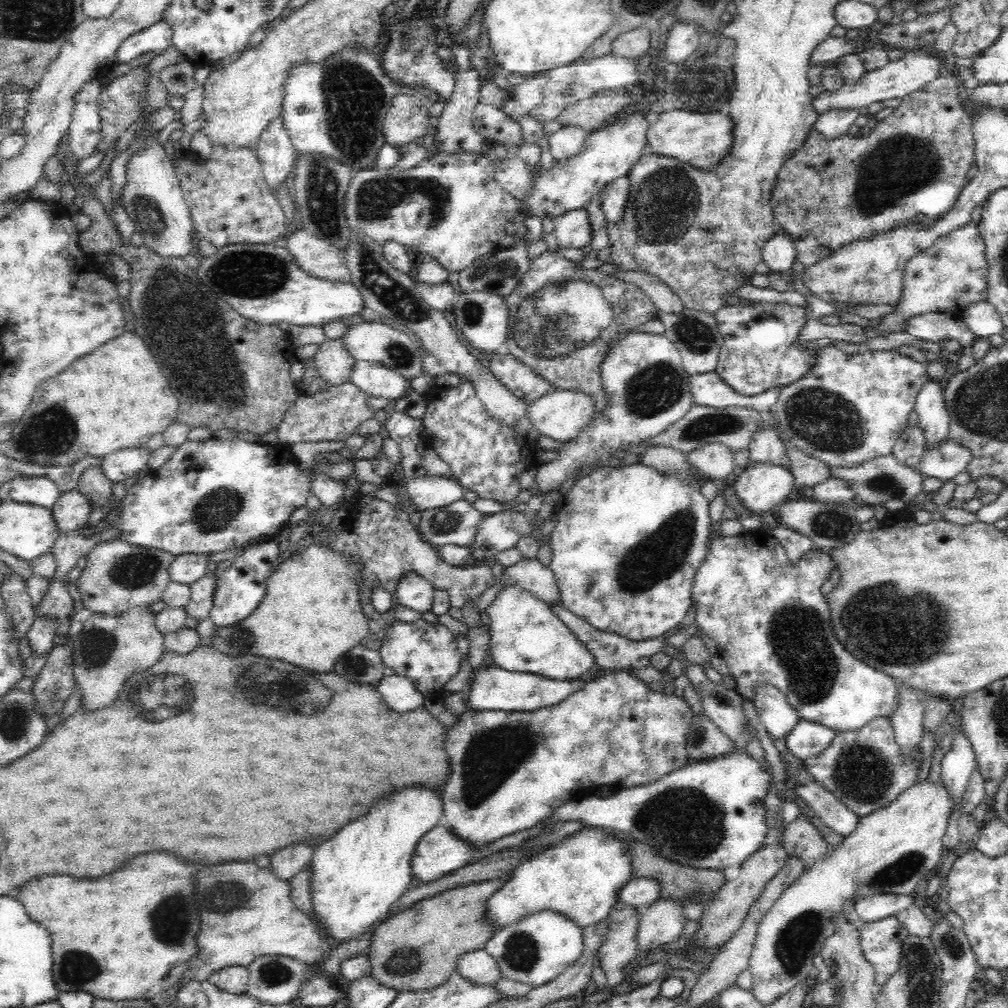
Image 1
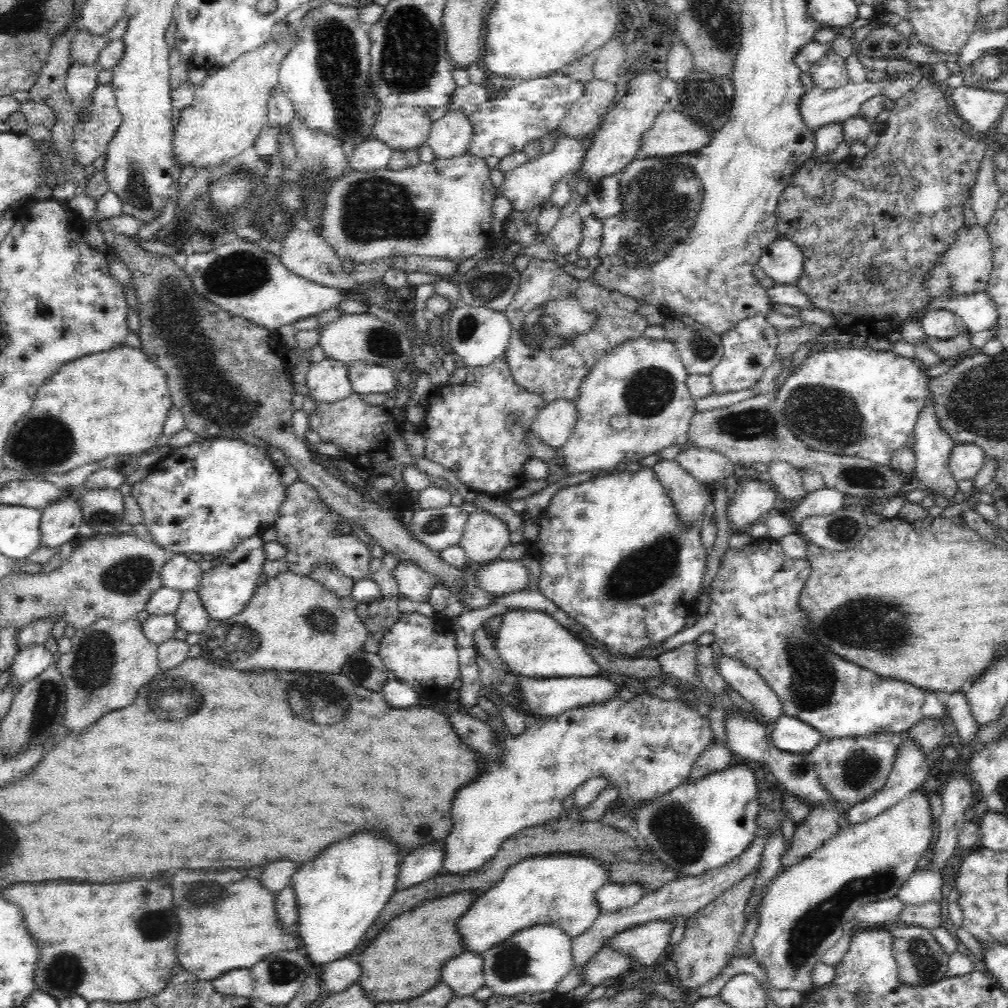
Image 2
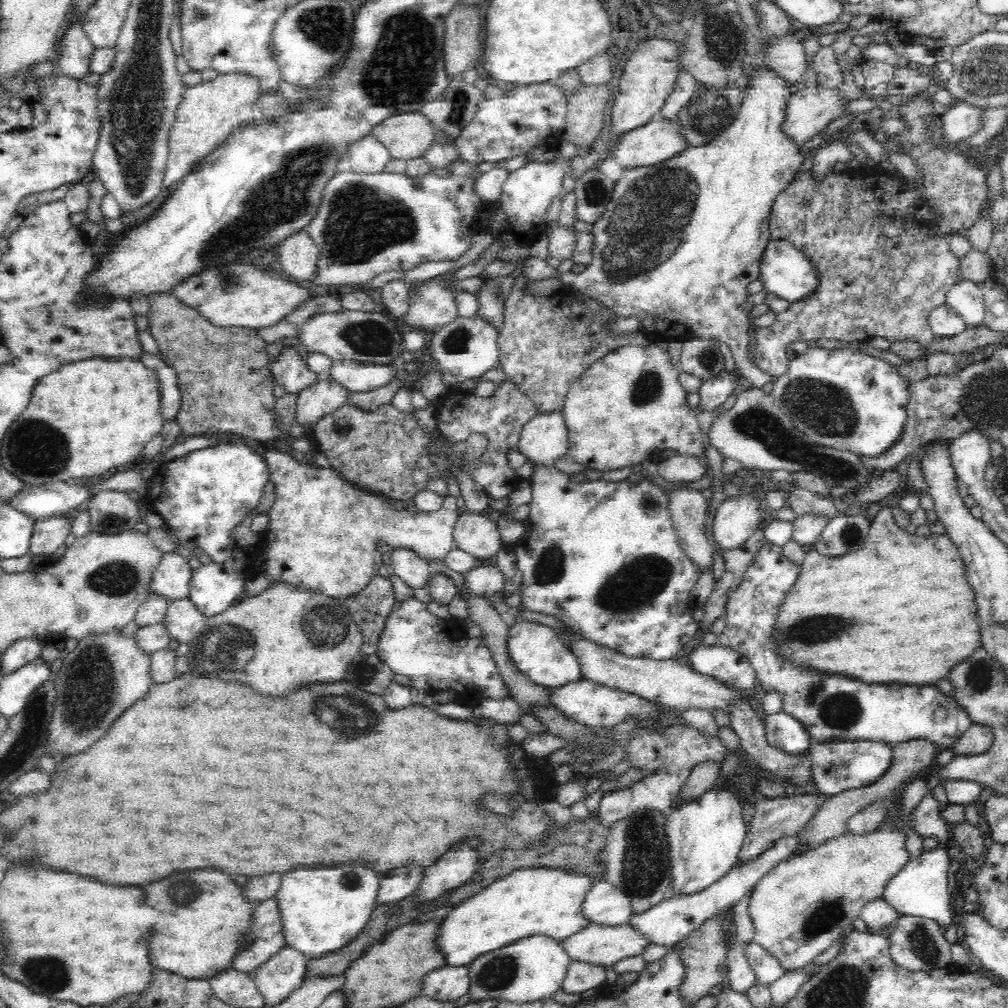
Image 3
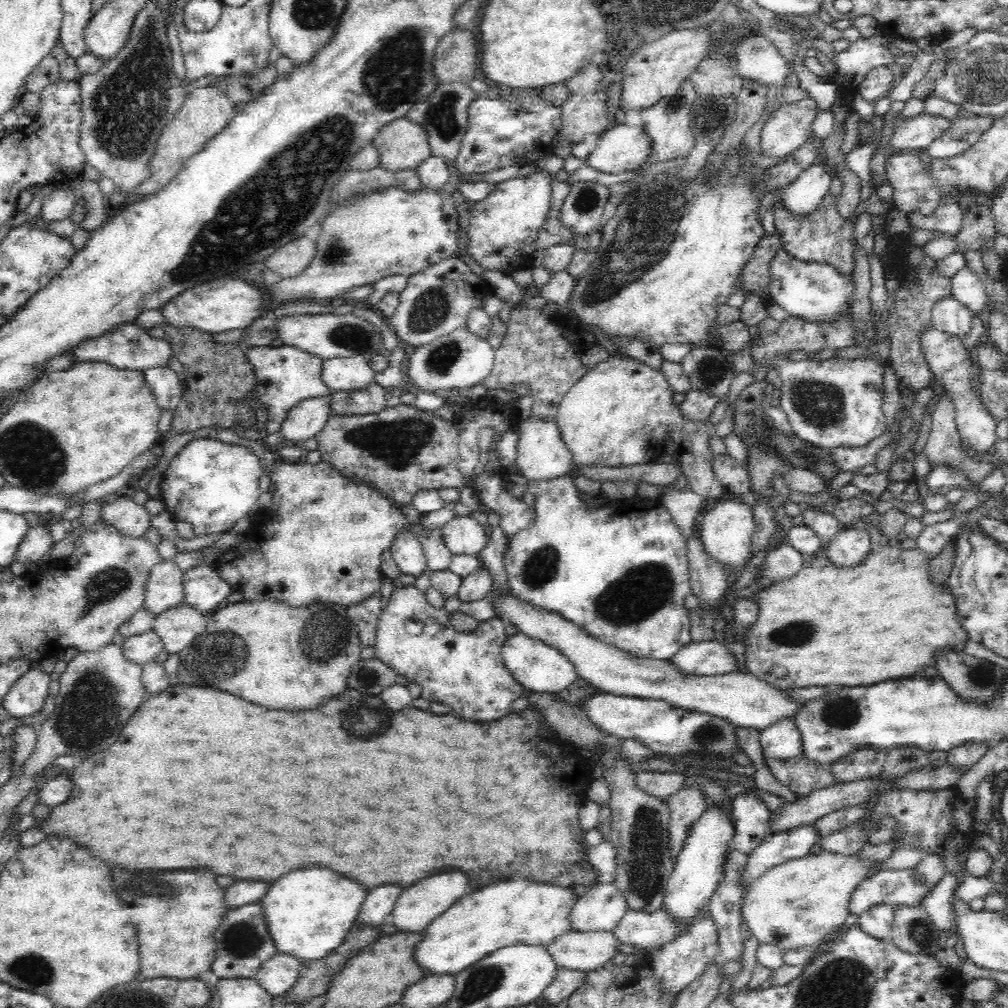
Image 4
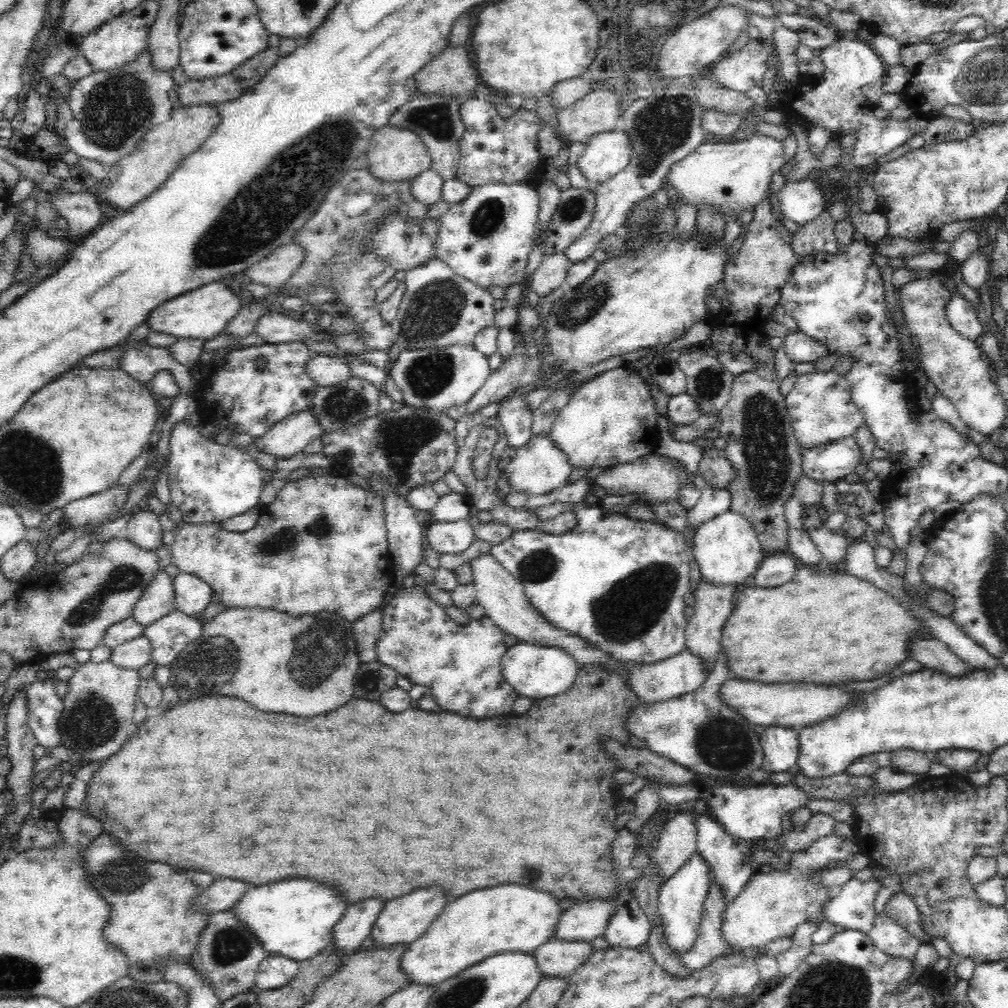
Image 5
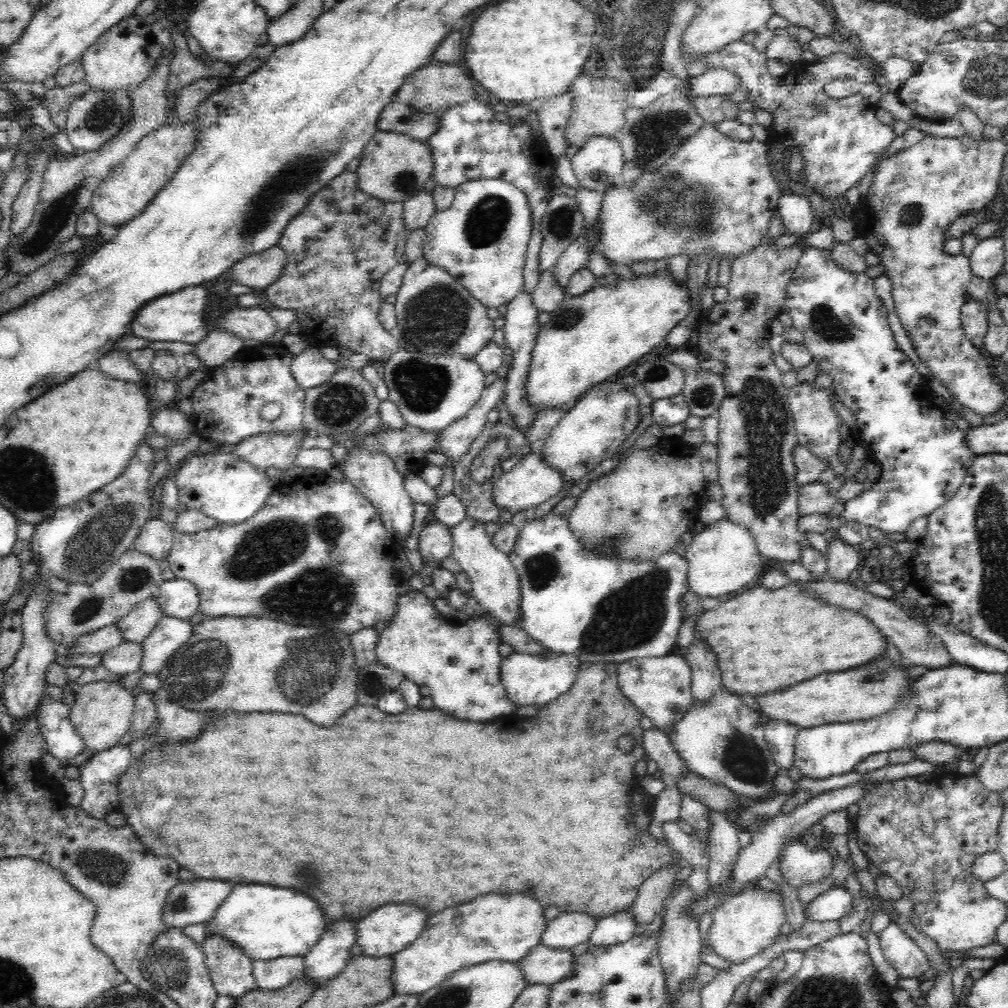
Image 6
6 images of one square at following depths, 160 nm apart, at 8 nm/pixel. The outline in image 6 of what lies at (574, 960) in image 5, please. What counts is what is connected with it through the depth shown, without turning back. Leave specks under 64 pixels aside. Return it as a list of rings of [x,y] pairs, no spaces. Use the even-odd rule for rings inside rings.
[[[538,944],[524,959],[518,962],[527,984],[550,986],[570,976],[573,954],[569,950],[548,949]]]

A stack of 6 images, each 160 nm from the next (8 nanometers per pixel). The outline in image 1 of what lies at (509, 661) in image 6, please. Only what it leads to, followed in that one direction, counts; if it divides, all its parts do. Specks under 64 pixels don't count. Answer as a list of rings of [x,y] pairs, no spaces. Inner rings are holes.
[[[520,587],[502,588],[486,610],[491,622],[489,648],[498,667],[551,680],[580,679],[594,671],[595,660],[578,637],[550,611],[548,603]]]

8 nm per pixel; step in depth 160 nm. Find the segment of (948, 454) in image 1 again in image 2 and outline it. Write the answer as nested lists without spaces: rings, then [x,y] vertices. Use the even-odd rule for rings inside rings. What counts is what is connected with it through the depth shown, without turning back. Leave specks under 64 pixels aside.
[[[958,444],[949,457],[949,468],[957,482],[972,481],[983,468],[985,453],[976,444]]]

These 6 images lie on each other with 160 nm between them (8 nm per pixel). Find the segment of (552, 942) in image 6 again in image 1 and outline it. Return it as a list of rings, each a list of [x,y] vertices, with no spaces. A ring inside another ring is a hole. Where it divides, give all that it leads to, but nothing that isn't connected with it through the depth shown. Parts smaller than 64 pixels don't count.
[[[634,877],[619,891],[617,903],[634,908],[648,907],[659,898],[659,885],[650,878]]]

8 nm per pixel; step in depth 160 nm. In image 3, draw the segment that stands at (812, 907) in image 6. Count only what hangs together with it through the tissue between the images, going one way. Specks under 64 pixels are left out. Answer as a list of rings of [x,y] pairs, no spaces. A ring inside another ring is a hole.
[[[944,843],[931,851],[923,851],[918,860],[908,860],[900,871],[888,880],[880,899],[890,904],[899,915],[926,918],[935,921],[940,927],[950,928],[957,914],[949,912],[949,895],[951,885],[950,870],[954,864],[944,849]]]

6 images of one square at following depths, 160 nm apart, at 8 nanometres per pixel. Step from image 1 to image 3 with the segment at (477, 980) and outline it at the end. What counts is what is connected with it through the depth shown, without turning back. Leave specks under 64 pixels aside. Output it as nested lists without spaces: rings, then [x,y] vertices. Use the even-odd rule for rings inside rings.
[[[445,965],[424,976],[420,990],[428,998],[450,1002],[464,996],[470,986],[471,977],[466,965]]]

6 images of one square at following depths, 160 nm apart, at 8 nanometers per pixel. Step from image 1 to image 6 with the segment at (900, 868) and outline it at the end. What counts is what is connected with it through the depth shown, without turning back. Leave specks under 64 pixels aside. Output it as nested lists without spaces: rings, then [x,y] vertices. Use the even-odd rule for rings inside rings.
[[[746,890],[714,911],[707,933],[710,949],[718,957],[733,964],[744,964],[752,956],[769,948],[775,941],[782,922],[785,922],[782,896],[768,890]]]

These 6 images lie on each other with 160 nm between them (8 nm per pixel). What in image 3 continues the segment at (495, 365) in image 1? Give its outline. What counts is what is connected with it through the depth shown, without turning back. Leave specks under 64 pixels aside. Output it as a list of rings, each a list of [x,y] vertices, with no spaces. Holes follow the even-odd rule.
[[[508,381],[508,384],[498,386],[496,394],[490,398],[465,394],[452,394],[440,402],[438,414],[436,414],[438,436],[444,438],[446,447],[467,440],[472,434],[480,433],[488,437],[488,450],[482,453],[478,466],[470,469],[474,484],[478,485],[491,499],[500,500],[507,498],[514,490],[512,486],[488,486],[488,484],[514,484],[521,480],[511,470],[510,452],[519,448],[519,439],[524,424],[528,423],[534,416],[537,416],[536,405],[515,384]]]

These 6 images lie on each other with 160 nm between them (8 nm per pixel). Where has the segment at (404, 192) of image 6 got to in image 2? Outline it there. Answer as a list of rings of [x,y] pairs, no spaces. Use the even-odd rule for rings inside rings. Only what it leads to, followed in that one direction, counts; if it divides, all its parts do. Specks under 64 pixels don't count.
[[[422,107],[379,109],[372,138],[381,140],[392,150],[418,150],[426,144],[434,119],[432,112]]]

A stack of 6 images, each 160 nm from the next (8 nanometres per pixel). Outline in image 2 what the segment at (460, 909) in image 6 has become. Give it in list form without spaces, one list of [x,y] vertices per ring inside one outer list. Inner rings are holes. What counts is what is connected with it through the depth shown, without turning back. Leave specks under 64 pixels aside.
[[[560,852],[512,865],[506,869],[502,879],[480,895],[457,921],[464,951],[481,956],[521,929],[534,925],[555,925],[571,938],[588,932],[601,914],[595,893],[609,884],[609,875],[606,865],[593,857],[575,857]]]

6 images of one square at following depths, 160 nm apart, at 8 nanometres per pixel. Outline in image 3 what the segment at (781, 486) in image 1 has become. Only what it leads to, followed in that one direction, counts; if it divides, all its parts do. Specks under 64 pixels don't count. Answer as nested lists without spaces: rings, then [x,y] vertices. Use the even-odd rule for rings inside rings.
[[[737,493],[715,510],[712,520],[714,540],[723,551],[742,549],[761,525],[760,504],[750,494]]]

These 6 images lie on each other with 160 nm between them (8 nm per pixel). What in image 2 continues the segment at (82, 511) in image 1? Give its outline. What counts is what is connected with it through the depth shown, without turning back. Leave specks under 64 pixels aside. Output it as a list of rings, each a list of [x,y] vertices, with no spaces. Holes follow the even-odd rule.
[[[64,495],[48,504],[40,518],[41,546],[58,549],[63,544],[78,540],[78,526],[83,514],[77,497]]]

